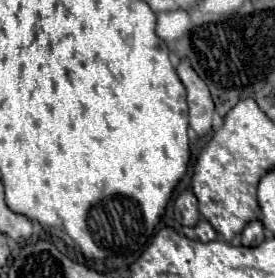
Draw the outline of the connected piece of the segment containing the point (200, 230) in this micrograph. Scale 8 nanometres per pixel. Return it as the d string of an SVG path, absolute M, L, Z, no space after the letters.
M201 220L195 228L183 228L183 234L191 240L199 240L199 242L211 242L217 240L219 234L213 230L213 226L207 220Z

